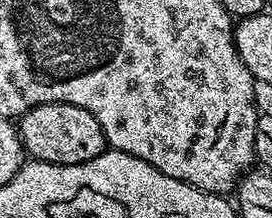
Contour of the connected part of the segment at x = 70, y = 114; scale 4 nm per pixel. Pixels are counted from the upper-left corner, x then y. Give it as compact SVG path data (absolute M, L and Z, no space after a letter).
M41 104L25 112L17 121L18 137L22 139L22 146L27 157L43 160L49 164L79 164L96 158L101 152L107 151L108 145L104 138L104 130L100 130L100 122L88 114L80 106L71 104Z

